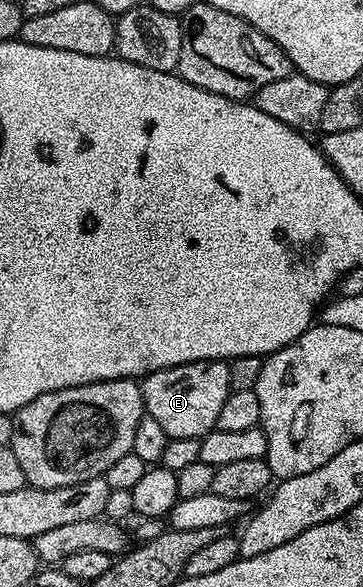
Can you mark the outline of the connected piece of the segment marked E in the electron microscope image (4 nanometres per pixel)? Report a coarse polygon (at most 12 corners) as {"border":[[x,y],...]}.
{"border":[[212,358],[140,379],[146,415],[169,438],[217,429],[231,389]]}

